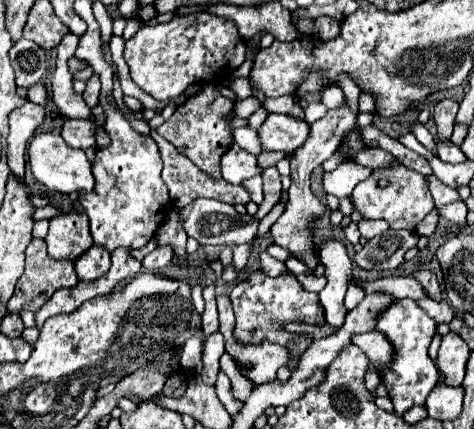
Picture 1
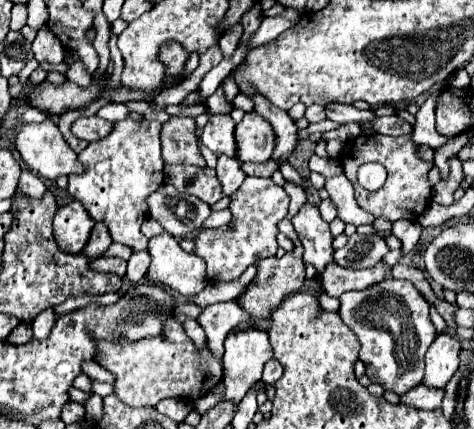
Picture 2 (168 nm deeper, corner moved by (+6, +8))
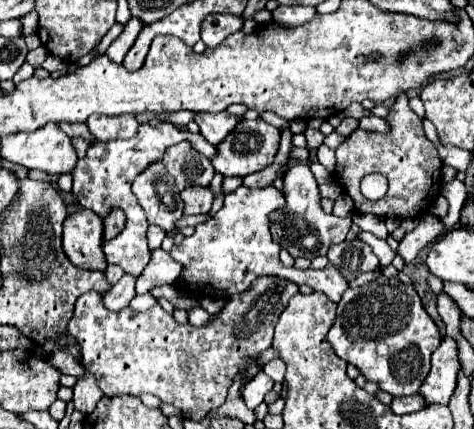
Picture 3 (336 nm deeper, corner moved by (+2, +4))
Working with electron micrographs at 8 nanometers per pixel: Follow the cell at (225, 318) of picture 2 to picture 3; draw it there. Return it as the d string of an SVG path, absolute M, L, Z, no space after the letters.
M200 306L188 312L188 320L190 320L190 324L192 324L192 326L198 326L198 328L204 326L204 324L208 324L212 318L214 318L214 316L208 314L208 312L206 312L204 308L200 308Z

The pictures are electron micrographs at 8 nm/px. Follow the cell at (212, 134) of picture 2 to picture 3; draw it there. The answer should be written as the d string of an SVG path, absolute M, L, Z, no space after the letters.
M200 112L196 116L196 122L200 126L200 134L212 144L220 144L220 140L224 140L224 136L228 136L228 132L232 132L232 128L238 124L238 116L232 116L228 112L216 112L216 114L208 114L208 112Z

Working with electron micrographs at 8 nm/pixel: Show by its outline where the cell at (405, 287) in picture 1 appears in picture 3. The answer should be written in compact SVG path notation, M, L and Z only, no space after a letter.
M274 186L264 188L236 188L232 194L224 198L224 206L216 212L208 222L196 226L196 232L182 240L182 244L174 244L170 250L172 258L184 264L184 284L190 292L198 290L202 296L218 296L228 298L240 294L250 288L250 284L262 274L276 274L286 280L296 282L298 286L306 284L316 292L324 292L334 302L340 302L340 296L350 288L348 282L342 278L336 266L328 264L322 270L296 270L284 268L280 264L279 254L281 246L272 240L270 234L270 220L268 216L274 210L284 208L284 194L278 192Z

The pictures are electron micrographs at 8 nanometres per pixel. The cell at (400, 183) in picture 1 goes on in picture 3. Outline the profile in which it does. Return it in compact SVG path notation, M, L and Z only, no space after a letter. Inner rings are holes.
M400 94L394 106L390 106L390 114L386 118L392 126L388 134L374 134L366 130L354 130L342 146L336 150L336 176L346 188L346 194L354 200L356 212L370 212L380 218L416 218L420 216L432 202L436 186L440 186L440 168L442 160L434 148L434 144L426 138L422 128L422 118L416 116L408 106L408 96ZM370 174L384 174L390 182L390 188L382 200L370 202L360 192L360 180ZM392 212L392 214L380 214Z

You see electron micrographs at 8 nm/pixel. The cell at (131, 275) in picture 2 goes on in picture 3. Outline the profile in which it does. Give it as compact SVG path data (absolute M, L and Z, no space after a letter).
M124 276L118 284L112 286L112 290L108 294L104 294L104 306L110 310L120 310L126 308L128 302L134 298L136 294L136 276Z

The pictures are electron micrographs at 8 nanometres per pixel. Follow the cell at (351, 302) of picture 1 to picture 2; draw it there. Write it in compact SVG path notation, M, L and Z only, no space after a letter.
M316 290L314 292L316 294L316 298L320 300L320 306L324 308L324 310L328 310L328 312L338 312L338 298L330 298L330 296L326 296L326 294L322 294L322 290Z

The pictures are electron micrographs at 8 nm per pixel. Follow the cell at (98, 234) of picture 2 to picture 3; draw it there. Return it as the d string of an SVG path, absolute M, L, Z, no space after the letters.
M112 210L112 212L104 218L104 242L112 240L116 234L120 234L122 228L124 228L124 222L126 222L124 212Z

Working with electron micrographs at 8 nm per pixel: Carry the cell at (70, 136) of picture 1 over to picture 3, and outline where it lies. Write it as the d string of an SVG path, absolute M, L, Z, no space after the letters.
M92 114L88 120L88 130L98 142L108 142L116 138L132 138L138 130L138 122L134 114L124 114L124 116L102 116L102 114Z

